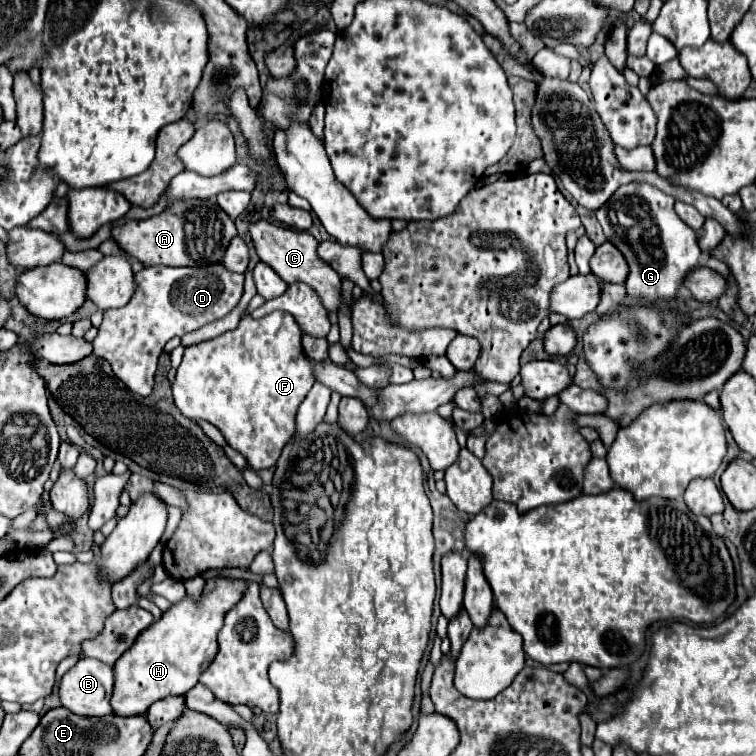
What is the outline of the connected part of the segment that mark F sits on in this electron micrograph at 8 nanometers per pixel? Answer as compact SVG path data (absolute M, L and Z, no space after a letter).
M273 311L261 319L247 315L239 321L237 329L187 347L173 383L173 399L185 417L213 423L227 445L239 451L251 469L259 471L277 463L281 449L295 431L297 409L313 383L313 367L309 367L309 357L301 347L301 329L289 313Z

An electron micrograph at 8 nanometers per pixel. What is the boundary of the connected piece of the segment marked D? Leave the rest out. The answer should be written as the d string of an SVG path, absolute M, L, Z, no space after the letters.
M209 263L205 267L145 267L139 273L135 273L135 293L129 299L129 303L121 309L107 309L103 323L99 327L99 333L105 335L105 359L111 363L113 373L137 395L149 395L153 391L153 377L157 371L157 359L165 347L165 343L171 337L181 337L189 331L195 331L203 327L205 323L217 321L225 315L229 315L241 295L243 295L243 275L225 271L221 263Z

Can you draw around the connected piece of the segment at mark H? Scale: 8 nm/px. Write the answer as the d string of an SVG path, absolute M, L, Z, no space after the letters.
M241 579L207 581L199 603L185 597L183 601L171 605L171 609L163 613L161 621L155 621L151 627L147 627L137 637L133 647L129 647L129 651L125 651L125 655L113 665L113 713L119 717L143 715L151 703L169 695L185 695L191 687L195 687L201 671L217 655L215 637L223 627L223 617L229 607L241 599L243 591L245 583Z

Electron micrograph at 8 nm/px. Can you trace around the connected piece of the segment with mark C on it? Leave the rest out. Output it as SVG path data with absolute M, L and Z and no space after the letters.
M257 221L251 225L251 237L257 249L257 255L263 263L267 263L285 283L307 283L311 285L327 311L339 311L341 309L341 277L337 271L333 271L319 255L317 255L317 239L307 231L295 231L295 229L283 229L279 225L273 225L269 221Z

